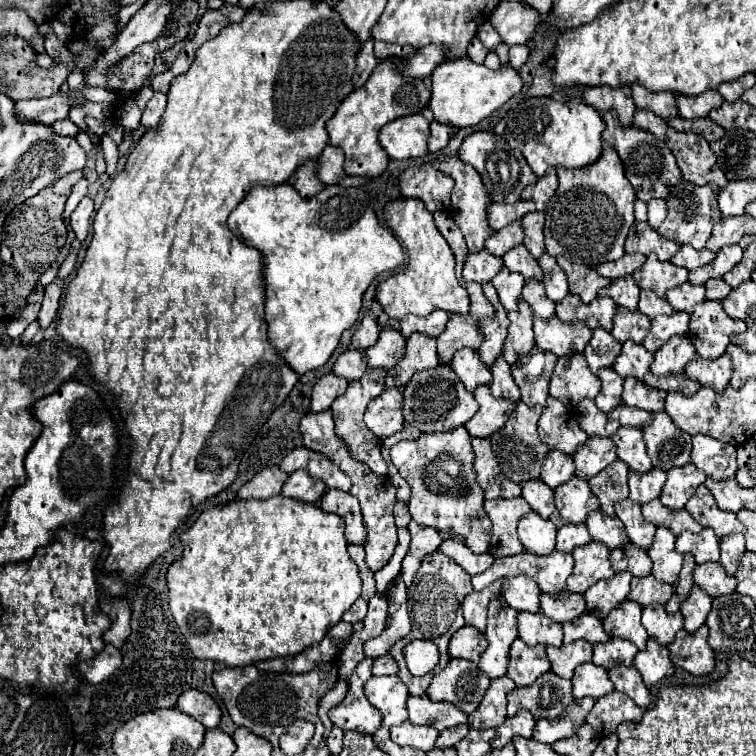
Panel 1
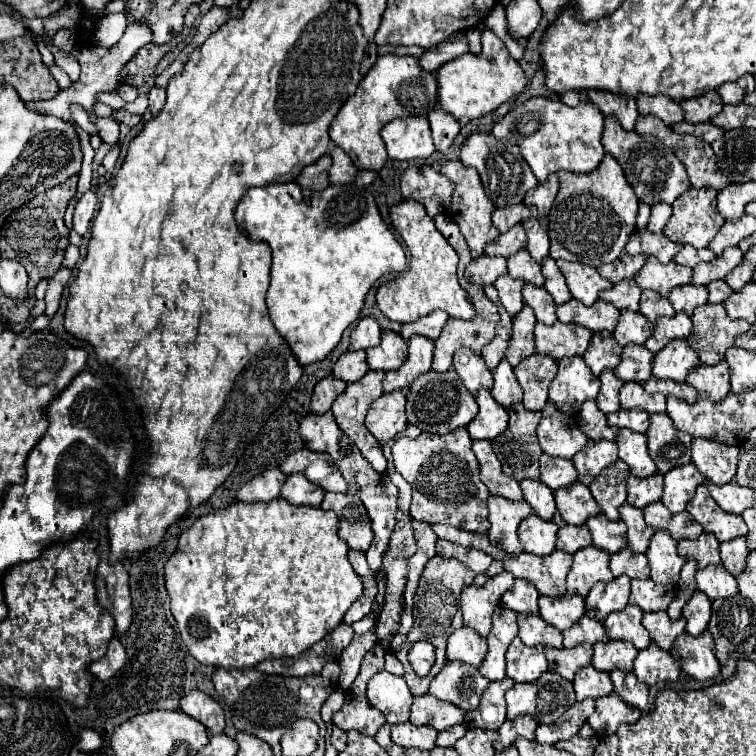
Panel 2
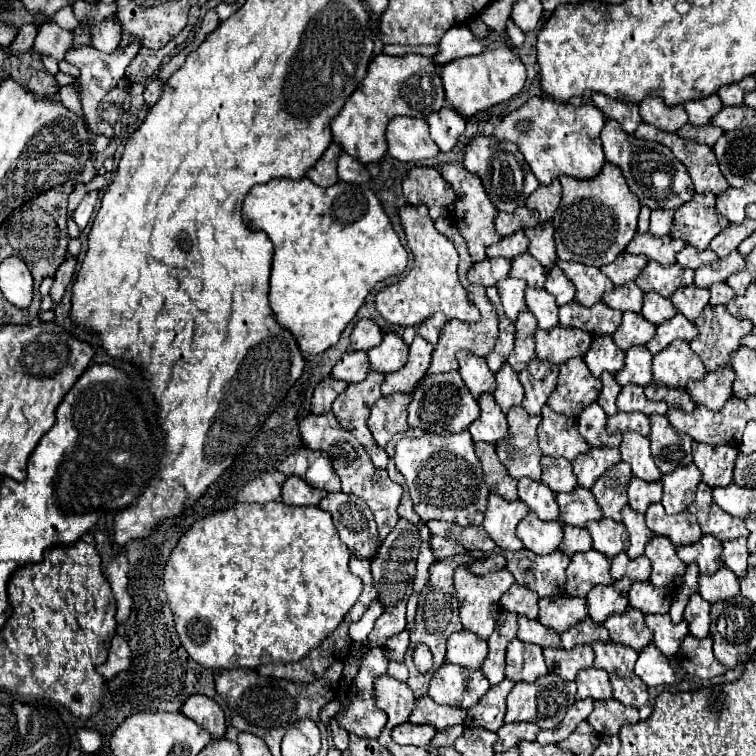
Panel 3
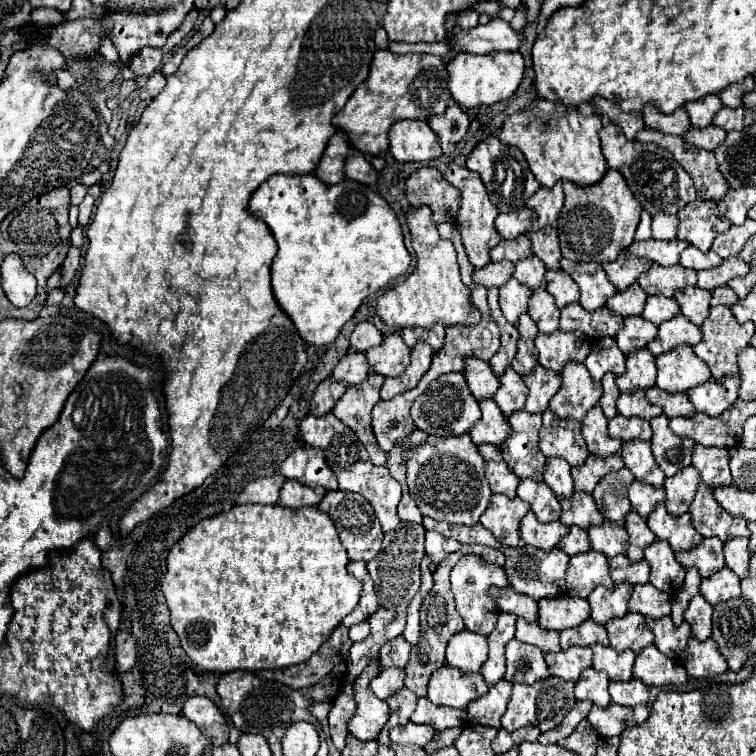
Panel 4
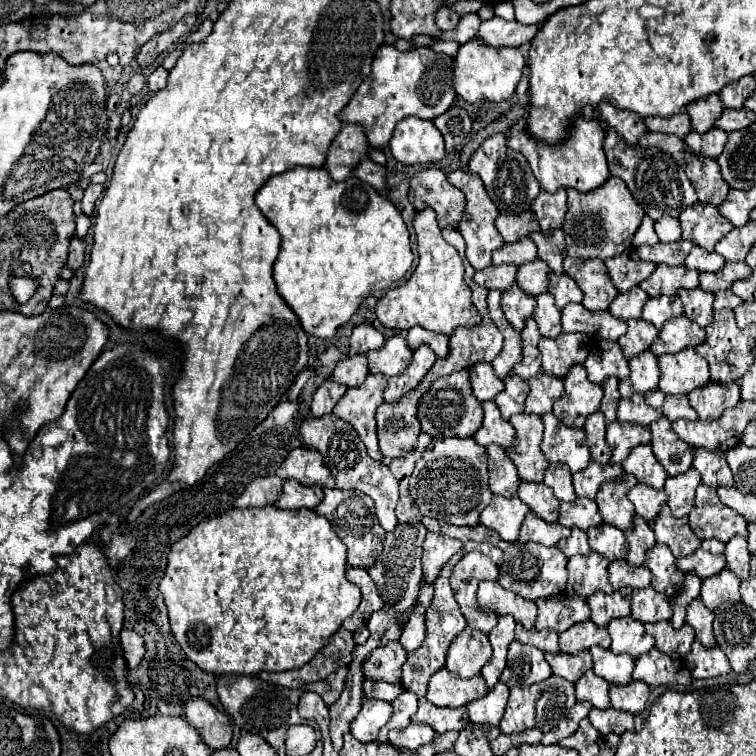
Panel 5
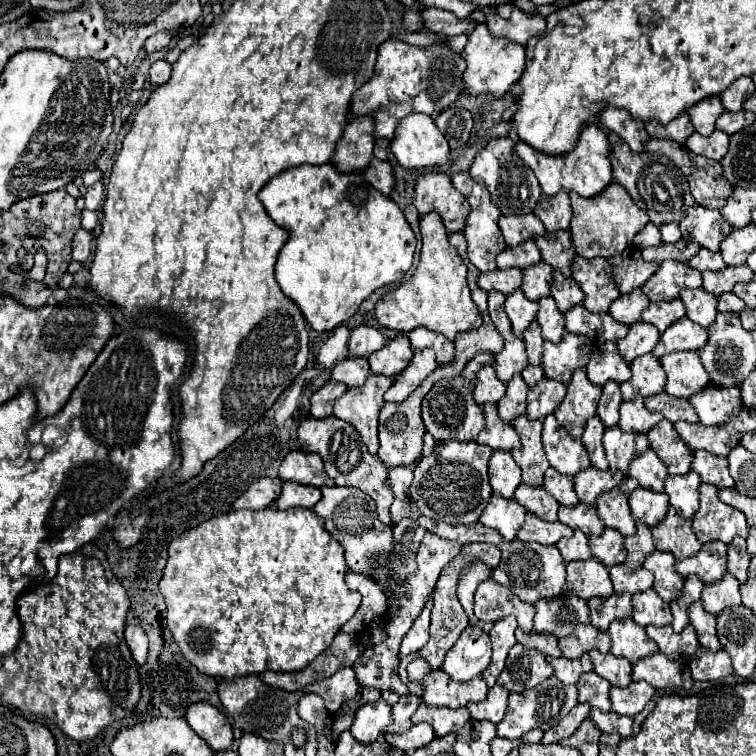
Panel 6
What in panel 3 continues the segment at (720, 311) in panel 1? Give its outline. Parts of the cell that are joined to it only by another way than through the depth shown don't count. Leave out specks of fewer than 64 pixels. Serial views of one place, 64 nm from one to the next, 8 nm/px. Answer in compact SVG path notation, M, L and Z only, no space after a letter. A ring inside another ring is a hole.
M706 306L694 324L698 336L690 342L690 348L700 356L706 370L726 366L740 340L754 328L748 320L730 316L726 306Z

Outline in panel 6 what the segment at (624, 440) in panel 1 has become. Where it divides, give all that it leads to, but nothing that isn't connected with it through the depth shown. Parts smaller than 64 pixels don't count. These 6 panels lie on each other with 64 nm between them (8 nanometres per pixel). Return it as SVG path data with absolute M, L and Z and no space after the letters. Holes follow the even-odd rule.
M648 448L646 452L636 454L632 458L630 468L628 468L628 476L636 478L642 488L662 492L668 472L664 468L664 462L656 456L656 452L652 452L652 448Z

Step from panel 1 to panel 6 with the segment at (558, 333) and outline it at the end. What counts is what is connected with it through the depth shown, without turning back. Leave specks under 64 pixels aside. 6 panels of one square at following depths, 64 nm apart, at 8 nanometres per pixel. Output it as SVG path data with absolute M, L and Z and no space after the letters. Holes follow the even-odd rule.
M564 334L560 342L544 342L542 368L548 378L554 378L562 384L568 384L576 368L584 368L590 360L592 342L586 336Z

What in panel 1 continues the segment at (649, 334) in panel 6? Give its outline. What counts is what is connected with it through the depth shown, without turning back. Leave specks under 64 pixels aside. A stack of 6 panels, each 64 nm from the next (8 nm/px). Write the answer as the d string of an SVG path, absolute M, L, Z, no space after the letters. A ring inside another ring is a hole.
M618 308L614 316L614 326L612 326L612 336L624 344L624 340L634 340L642 344L644 336L648 334L650 320L644 316L640 310L630 312L626 308Z

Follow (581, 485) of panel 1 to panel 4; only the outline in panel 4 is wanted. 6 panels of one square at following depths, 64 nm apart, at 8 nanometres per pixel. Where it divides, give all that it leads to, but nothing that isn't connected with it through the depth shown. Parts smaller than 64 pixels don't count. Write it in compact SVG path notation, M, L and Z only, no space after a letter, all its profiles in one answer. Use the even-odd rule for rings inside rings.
M574 492L570 498L560 498L560 504L562 504L560 522L566 526L580 526L588 530L590 526L604 522L604 516L600 516L592 496L586 492Z

